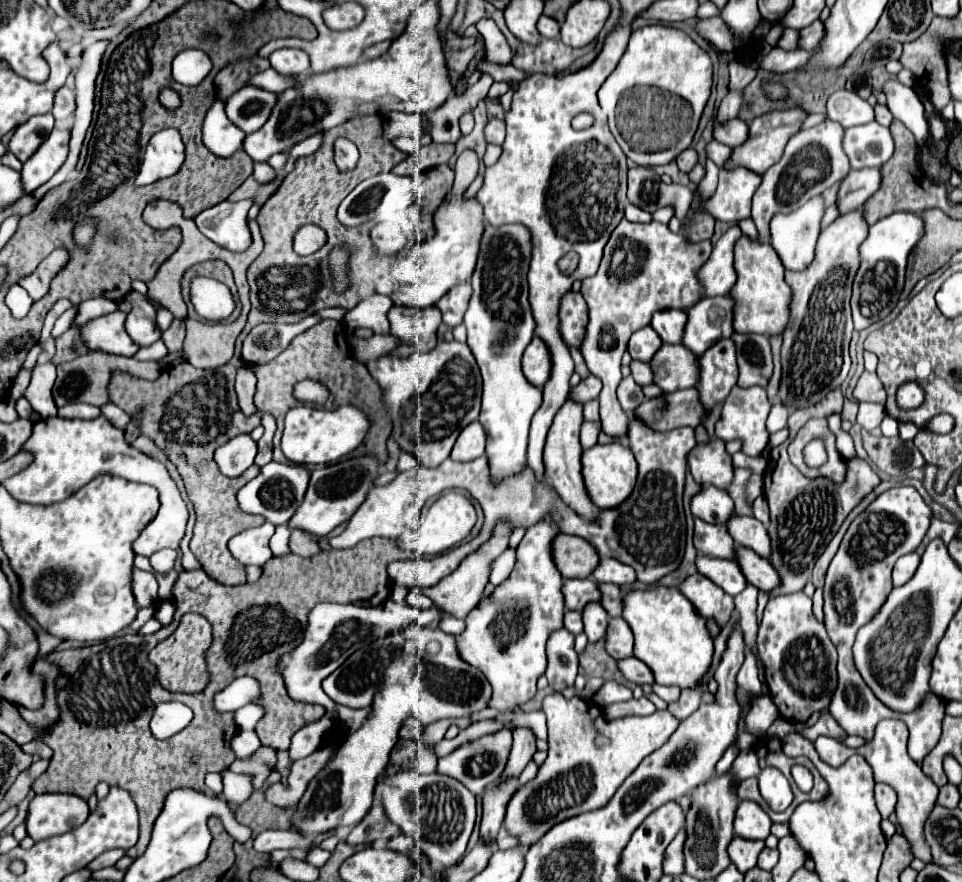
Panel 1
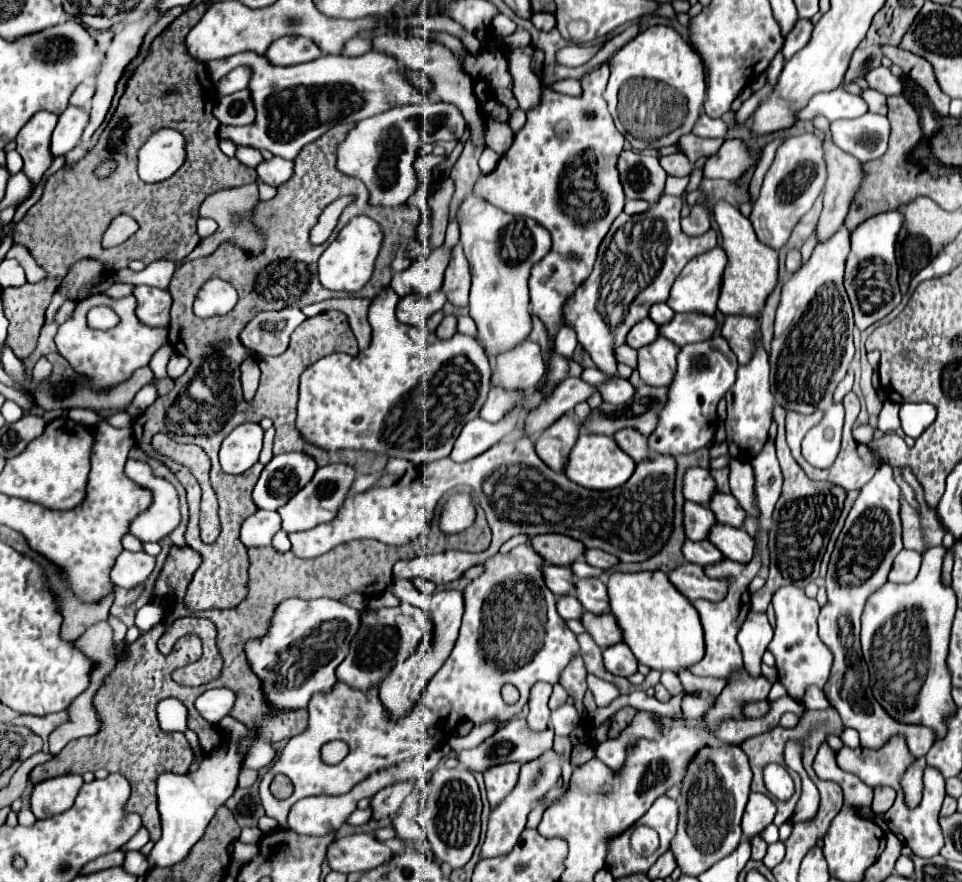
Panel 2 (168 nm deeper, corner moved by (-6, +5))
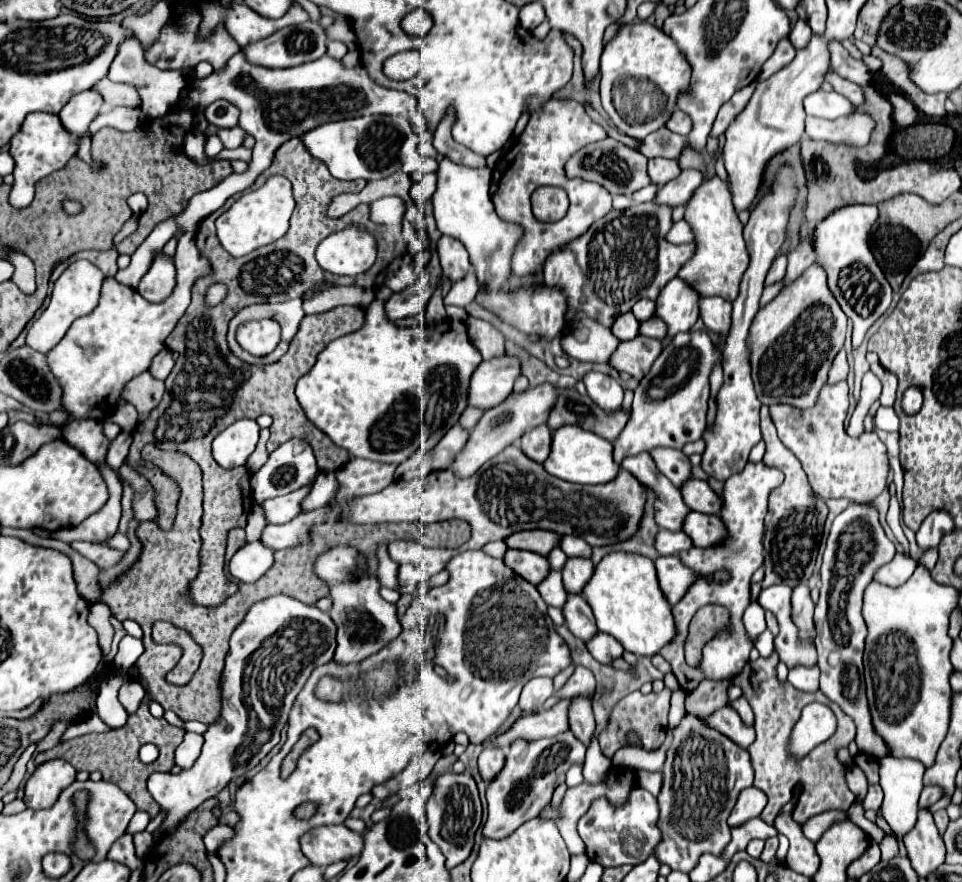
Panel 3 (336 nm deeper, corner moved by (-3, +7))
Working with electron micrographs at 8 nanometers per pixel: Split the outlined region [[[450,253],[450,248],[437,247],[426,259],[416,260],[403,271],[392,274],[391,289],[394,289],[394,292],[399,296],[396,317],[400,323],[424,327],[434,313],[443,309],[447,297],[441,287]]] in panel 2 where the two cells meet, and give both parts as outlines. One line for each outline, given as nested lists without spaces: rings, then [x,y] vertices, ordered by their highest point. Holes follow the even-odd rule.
[[[437,247],[426,259],[416,260],[403,271],[392,274],[391,289],[399,298],[410,294],[426,297],[441,290],[450,253],[450,248]]]
[[[442,290],[435,291],[426,297],[410,294],[399,298],[396,317],[405,325],[424,327],[434,313],[443,309],[446,301],[447,297]]]

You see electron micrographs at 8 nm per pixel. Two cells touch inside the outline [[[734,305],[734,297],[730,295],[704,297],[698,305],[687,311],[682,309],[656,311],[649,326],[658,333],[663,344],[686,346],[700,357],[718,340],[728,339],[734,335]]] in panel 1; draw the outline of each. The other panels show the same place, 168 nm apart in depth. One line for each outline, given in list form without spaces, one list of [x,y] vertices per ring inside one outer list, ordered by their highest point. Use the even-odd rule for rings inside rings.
[[[730,295],[704,297],[687,310],[688,318],[682,345],[698,357],[718,340],[734,335],[734,297]]]
[[[682,309],[659,310],[652,316],[649,326],[658,333],[663,344],[682,345],[687,318],[687,311]]]

